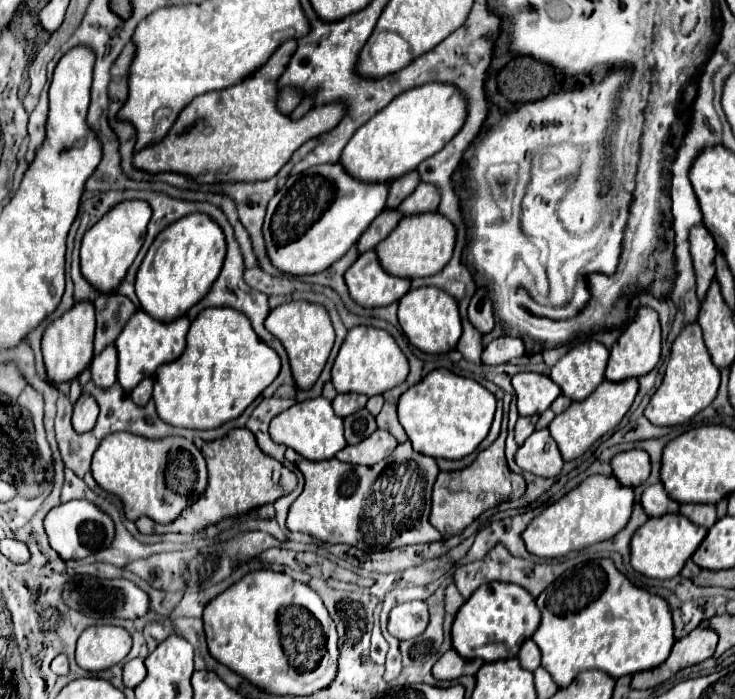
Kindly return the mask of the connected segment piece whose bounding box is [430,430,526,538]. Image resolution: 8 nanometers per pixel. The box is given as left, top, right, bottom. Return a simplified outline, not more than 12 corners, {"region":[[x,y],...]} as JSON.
{"region":[[506,430],[460,472],[440,472],[430,522],[460,534],[524,494],[504,458]]}

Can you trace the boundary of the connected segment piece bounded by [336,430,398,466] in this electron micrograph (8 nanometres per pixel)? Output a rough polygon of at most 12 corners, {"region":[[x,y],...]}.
{"region":[[376,430],[364,442],[346,446],[336,458],[374,466],[388,458],[398,442]]}

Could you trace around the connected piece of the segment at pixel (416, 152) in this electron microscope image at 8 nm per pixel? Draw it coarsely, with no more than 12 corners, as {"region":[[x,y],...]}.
{"region":[[424,84],[372,116],[340,154],[392,182],[460,130],[464,96]]}

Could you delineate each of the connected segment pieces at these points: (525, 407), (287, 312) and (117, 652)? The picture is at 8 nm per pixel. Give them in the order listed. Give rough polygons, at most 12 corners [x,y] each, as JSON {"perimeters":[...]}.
{"perimeters":[[[516,374],[520,416],[542,414],[560,396],[544,374]],[[288,302],[266,318],[300,390],[318,380],[334,328],[324,306]],[[90,626],[76,662],[102,672],[122,662],[132,638],[118,626]]]}

